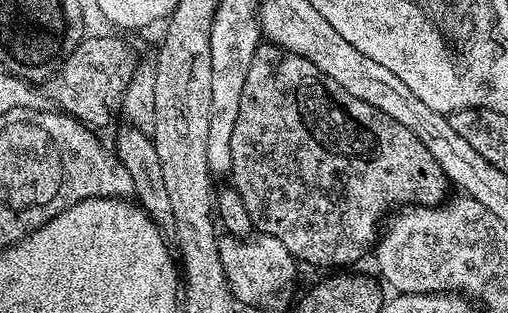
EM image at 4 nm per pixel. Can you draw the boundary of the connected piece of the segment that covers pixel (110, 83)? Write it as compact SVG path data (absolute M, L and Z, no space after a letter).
M87 35L82 48L78 48L65 69L50 83L50 100L58 103L55 105L66 115L82 121L91 129L106 128L113 122L114 115L119 115L122 96L139 67L140 61L124 41L114 36Z

